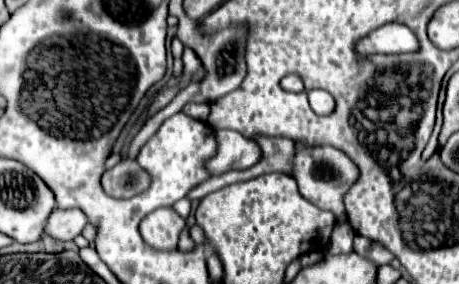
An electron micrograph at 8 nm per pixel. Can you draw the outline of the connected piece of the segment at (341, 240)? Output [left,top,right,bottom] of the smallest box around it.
[328,222,356,254]

